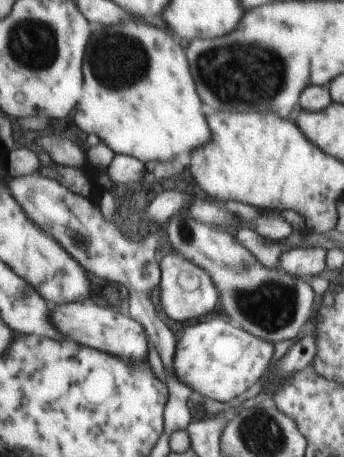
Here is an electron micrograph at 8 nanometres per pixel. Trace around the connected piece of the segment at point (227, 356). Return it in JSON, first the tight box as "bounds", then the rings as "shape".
{"bounds":[174,314,274,402],"shape":[[[214,314],[214,318],[198,322],[181,334],[175,350],[174,376],[191,391],[218,402],[230,402],[244,394],[264,374],[274,350],[273,343],[254,337],[224,314]]]}

